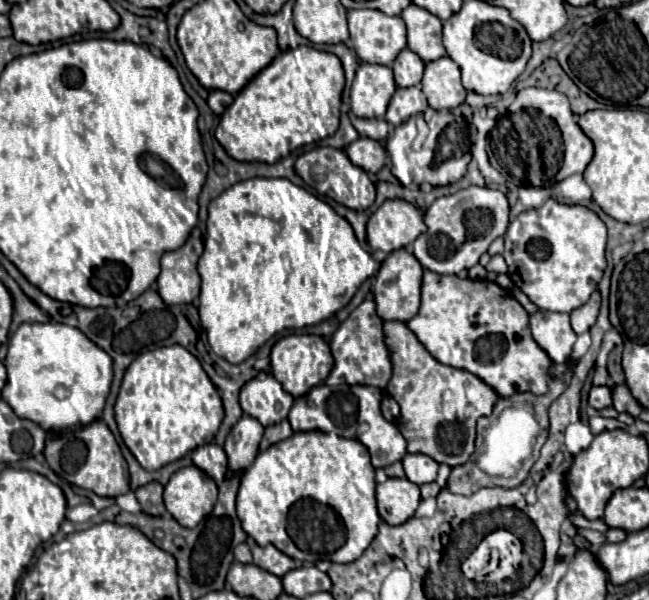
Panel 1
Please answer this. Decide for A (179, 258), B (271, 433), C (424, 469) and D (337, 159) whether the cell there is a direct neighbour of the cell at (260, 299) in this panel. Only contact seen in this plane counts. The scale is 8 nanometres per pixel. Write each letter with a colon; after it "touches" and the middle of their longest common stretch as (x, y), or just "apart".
A: touches (199, 276)
B: apart
C: apart
D: touches (310, 189)

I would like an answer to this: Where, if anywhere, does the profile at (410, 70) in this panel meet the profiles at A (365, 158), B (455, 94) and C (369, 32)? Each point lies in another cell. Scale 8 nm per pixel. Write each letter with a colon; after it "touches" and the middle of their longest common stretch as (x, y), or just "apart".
A: apart
B: touches (422, 73)
C: touches (397, 56)

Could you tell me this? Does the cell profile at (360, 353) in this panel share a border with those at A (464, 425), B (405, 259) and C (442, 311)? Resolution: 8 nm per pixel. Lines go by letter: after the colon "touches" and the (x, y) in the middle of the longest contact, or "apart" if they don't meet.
A: touches (390, 354)
B: touches (375, 307)
C: apart

